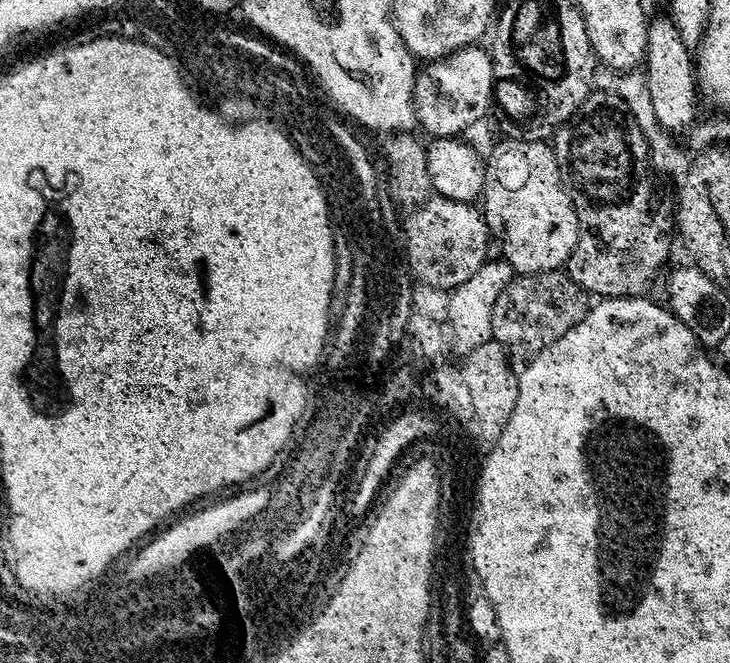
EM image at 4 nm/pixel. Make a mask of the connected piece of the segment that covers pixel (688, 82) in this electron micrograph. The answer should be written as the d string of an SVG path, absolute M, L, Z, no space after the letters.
M667 15L653 19L648 25L648 41L644 51L643 71L648 71L646 87L650 92L650 101L661 129L671 134L684 132L697 123L696 96L698 97L698 69L693 53L682 42L682 34L676 29L676 23Z

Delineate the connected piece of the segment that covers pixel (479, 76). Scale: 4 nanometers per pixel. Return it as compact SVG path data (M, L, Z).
M480 46L461 48L459 52L453 52L451 56L445 56L442 60L428 62L417 71L416 85L413 98L416 99L416 118L419 127L429 132L429 137L441 136L459 137L460 132L467 130L471 124L476 124L484 116L484 108L493 107L496 75L492 65L492 53L480 49Z

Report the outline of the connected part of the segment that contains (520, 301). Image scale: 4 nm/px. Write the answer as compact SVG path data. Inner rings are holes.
M567 271L520 274L505 286L493 308L491 339L500 342L512 358L517 358L517 356L531 358L546 346L558 342L558 338L562 338L566 330L574 330L574 326L578 326L578 322L586 318L589 307L589 293L584 292L582 286L568 276Z

